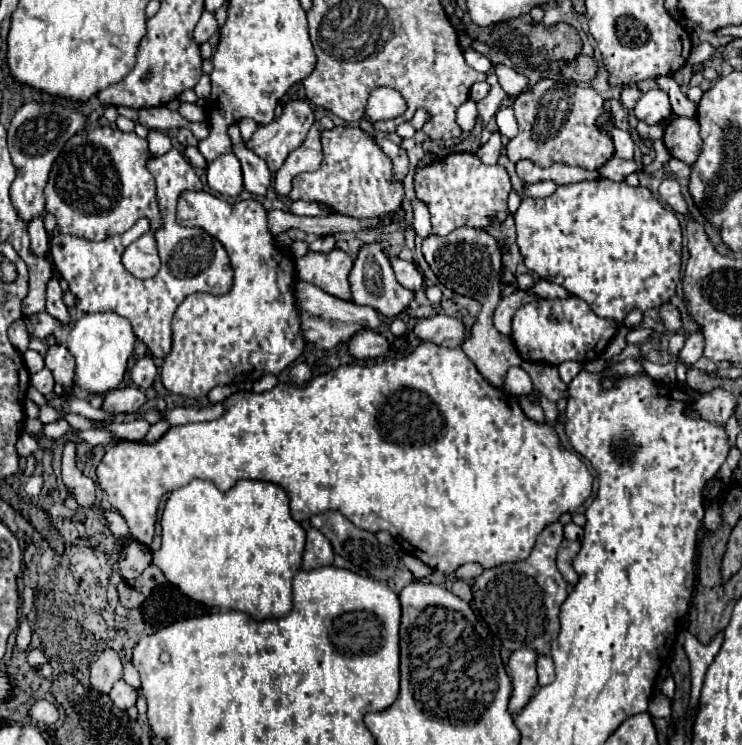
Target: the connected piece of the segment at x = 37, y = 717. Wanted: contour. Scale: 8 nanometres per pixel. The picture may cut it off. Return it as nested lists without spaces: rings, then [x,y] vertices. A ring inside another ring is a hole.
[[[38,700],[38,702],[32,706],[30,716],[32,716],[34,722],[40,722],[40,724],[50,726],[50,724],[56,724],[56,720],[58,720],[58,710],[56,710],[54,704],[50,704],[50,702],[46,702],[46,700]]]

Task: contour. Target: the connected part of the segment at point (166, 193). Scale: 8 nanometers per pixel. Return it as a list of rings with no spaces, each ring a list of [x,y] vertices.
[[[172,148],[162,156],[150,158],[148,170],[156,180],[156,196],[162,198],[160,206],[164,206],[164,228],[154,234],[162,266],[154,278],[138,280],[122,264],[124,250],[134,240],[150,232],[148,220],[138,220],[124,234],[110,236],[102,242],[90,242],[68,234],[54,234],[50,240],[50,254],[56,270],[70,284],[70,292],[76,296],[78,312],[118,312],[130,320],[136,338],[150,350],[150,354],[154,358],[164,358],[170,352],[170,322],[178,304],[194,292],[208,292],[216,296],[226,294],[232,286],[232,268],[224,246],[216,238],[212,238],[202,228],[188,228],[176,222],[176,204],[180,194],[186,190],[204,190],[204,184],[196,176],[192,164]]]

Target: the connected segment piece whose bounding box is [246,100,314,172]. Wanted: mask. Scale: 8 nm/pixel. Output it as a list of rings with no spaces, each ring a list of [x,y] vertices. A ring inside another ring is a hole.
[[[290,100],[278,118],[252,134],[246,148],[266,160],[270,172],[278,172],[288,154],[304,144],[312,124],[314,112],[310,104],[304,100]]]

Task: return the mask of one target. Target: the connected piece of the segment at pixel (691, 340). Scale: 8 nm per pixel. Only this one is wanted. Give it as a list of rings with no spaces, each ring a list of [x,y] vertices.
[[[694,332],[688,336],[684,348],[680,350],[680,360],[684,364],[694,364],[702,358],[702,352],[704,352],[704,336],[700,332]]]

